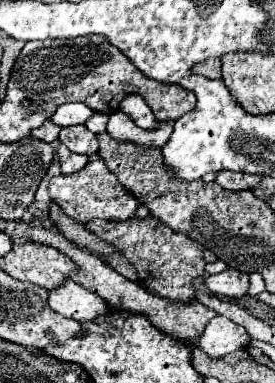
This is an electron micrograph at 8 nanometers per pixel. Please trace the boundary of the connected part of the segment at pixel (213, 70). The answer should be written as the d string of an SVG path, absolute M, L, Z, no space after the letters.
M208 58L200 64L194 66L194 72L196 74L202 74L206 78L220 78L222 72L220 72L220 58Z

